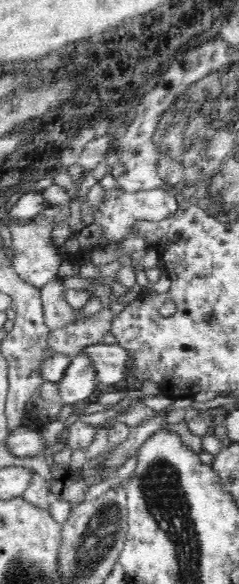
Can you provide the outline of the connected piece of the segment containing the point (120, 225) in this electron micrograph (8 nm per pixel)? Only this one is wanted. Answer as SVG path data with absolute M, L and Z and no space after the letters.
M120 188L119 190L106 190L103 204L99 210L93 212L93 216L95 223L103 229L102 237L106 238L107 242L118 243L134 233L135 220L161 220L173 214L177 207L176 195L172 190L151 189L132 193Z

